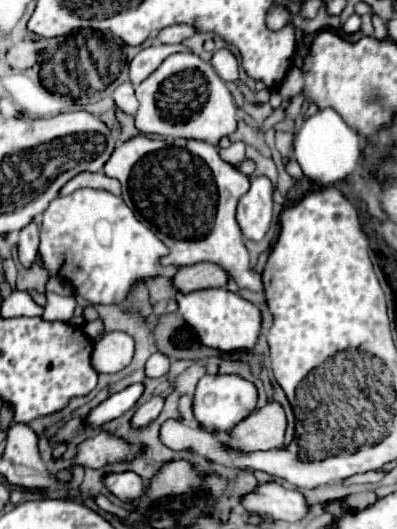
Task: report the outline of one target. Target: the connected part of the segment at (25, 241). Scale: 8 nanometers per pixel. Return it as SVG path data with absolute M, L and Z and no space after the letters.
M32 221L28 223L22 231L20 231L20 239L18 239L18 257L20 257L20 263L24 267L30 267L34 261L36 261L36 253L38 253L38 235L40 235L40 229L38 229L38 223Z

